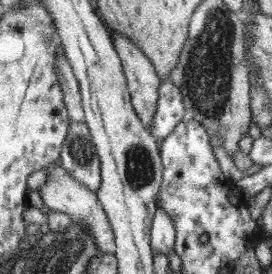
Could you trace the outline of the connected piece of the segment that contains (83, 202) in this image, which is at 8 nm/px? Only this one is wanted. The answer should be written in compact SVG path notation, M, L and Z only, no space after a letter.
M58 162L50 164L45 170L50 173L50 179L38 188L45 205L51 210L64 212L66 215L72 217L72 219L78 220L86 228L86 231L90 231L90 236L96 241L97 249L100 249L102 253L115 255L117 248L115 236L109 225L107 215L97 198L97 192L94 192L86 185L82 185L76 177L73 177L72 173L66 171L65 167L62 167Z

